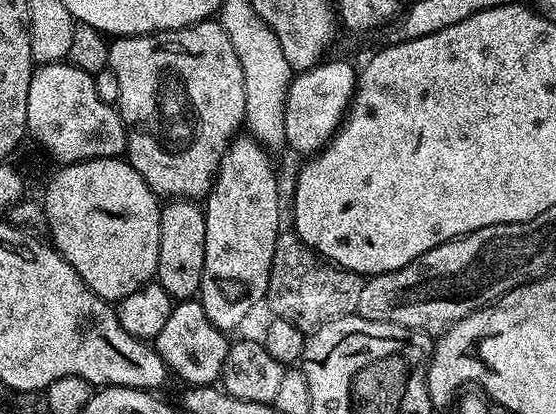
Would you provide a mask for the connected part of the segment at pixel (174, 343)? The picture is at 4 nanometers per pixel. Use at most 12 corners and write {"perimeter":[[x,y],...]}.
{"perimeter":[[200,299],[174,303],[155,338],[166,369],[213,386],[230,337]]}

